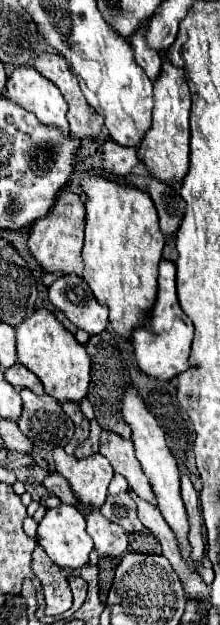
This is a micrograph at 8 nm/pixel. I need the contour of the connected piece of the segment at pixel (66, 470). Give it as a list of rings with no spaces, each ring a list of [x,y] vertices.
[[[61,446],[53,450],[53,458],[55,458],[55,468],[57,472],[71,484],[71,490],[75,492],[77,496],[77,508],[83,510],[85,514],[91,512],[91,510],[97,510],[105,504],[105,498],[107,498],[107,486],[113,478],[113,468],[109,464],[109,460],[103,456],[103,454],[95,454],[95,456],[89,456],[89,458],[75,458],[75,456],[69,456]]]

